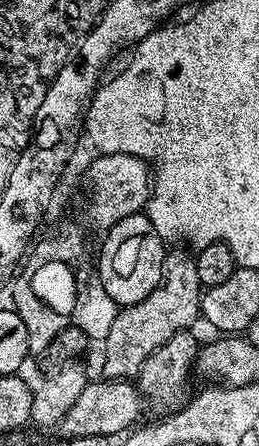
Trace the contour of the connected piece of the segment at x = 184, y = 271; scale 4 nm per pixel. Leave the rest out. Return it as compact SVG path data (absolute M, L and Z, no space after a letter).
M166 250L162 282L140 303L119 308L112 322L112 329L104 340L106 358L102 361L102 369L110 379L137 378L140 367L156 347L168 343L172 335L185 333L190 324L199 320L202 312L202 294L204 287L200 283L200 275L196 275L196 263L191 263L185 254Z

